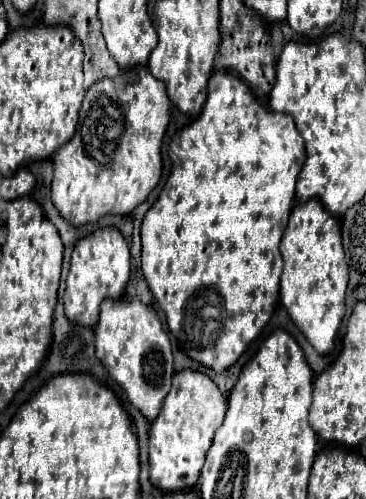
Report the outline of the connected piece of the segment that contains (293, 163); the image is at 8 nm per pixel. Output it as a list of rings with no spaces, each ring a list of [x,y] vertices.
[[[214,72],[208,80],[208,98],[204,104],[202,114],[184,130],[180,130],[172,142],[170,142],[170,158],[172,158],[172,172],[160,192],[160,198],[156,204],[148,210],[144,222],[142,222],[142,272],[148,282],[150,292],[154,294],[158,306],[166,314],[166,322],[170,332],[178,338],[180,348],[186,352],[188,358],[200,362],[206,368],[212,368],[214,372],[228,370],[246,350],[246,346],[260,334],[260,330],[266,326],[266,322],[272,316],[272,310],[278,302],[280,292],[280,274],[282,274],[282,256],[280,256],[280,240],[282,232],[288,224],[290,210],[294,206],[294,188],[298,174],[306,162],[306,148],[300,132],[296,130],[294,120],[288,114],[274,114],[266,106],[262,106],[234,76],[232,72]]]

